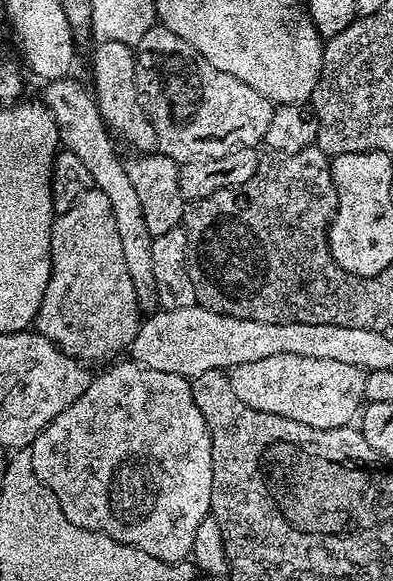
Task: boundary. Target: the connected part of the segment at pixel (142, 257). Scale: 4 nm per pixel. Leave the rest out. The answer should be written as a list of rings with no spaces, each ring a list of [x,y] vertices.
[[[67,75],[54,80],[47,80],[42,85],[44,87],[42,94],[40,94],[40,100],[56,123],[61,148],[72,151],[72,155],[78,156],[88,170],[93,188],[108,195],[108,203],[112,205],[112,215],[116,219],[116,235],[120,235],[120,248],[124,251],[124,264],[128,267],[128,275],[132,275],[132,287],[136,287],[138,308],[143,314],[149,315],[159,308],[158,288],[156,287],[156,279],[152,275],[152,243],[154,238],[151,237],[148,227],[144,223],[144,211],[140,211],[140,198],[136,196],[132,182],[128,179],[128,171],[123,158],[118,158],[118,153],[114,150],[116,141],[110,130],[107,129],[105,121],[102,120],[98,110],[98,102],[94,100],[91,90],[87,86],[85,89],[80,82],[73,81],[72,78],[73,76]]]

